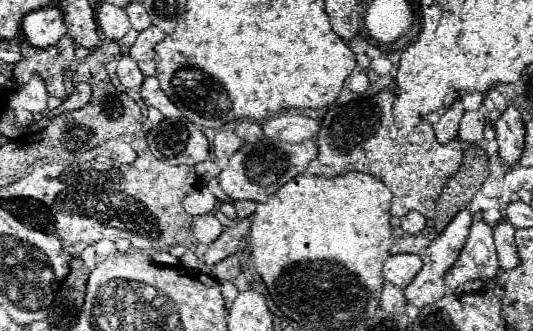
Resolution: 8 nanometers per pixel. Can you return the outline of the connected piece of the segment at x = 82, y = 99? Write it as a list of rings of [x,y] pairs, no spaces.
[[[79,82],[79,84],[75,86],[75,90],[63,100],[61,108],[63,108],[63,110],[79,110],[79,108],[87,106],[89,98],[91,98],[91,88],[89,88],[85,82]]]

